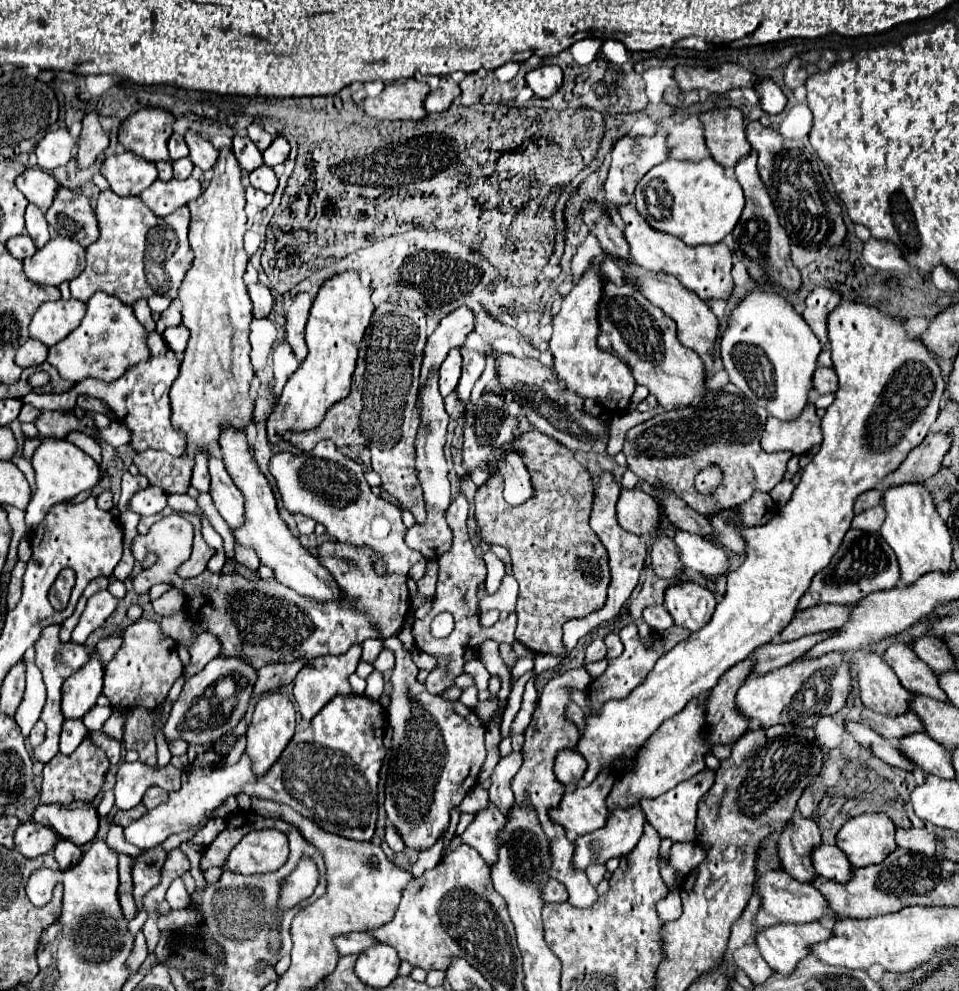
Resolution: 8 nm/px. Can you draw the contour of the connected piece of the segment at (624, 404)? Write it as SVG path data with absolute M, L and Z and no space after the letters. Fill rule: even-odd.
M593 263L563 299L561 311L553 319L551 351L555 357L555 373L565 379L567 389L571 389L573 393L581 393L583 399L597 399L601 407L611 413L623 413L629 407L629 399L635 391L635 381L625 363L597 347L597 307L603 297L603 283L605 277L601 271L601 263Z

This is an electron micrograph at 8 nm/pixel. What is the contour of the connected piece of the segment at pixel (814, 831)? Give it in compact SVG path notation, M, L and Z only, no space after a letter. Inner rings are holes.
M795 815L779 837L779 859L783 869L799 883L811 883L817 873L811 861L813 849L821 845L821 831L813 819Z

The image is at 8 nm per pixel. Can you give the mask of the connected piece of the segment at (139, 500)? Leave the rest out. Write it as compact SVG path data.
M145 487L141 491L137 491L129 503L127 503L127 509L139 513L141 517L149 517L149 515L157 515L159 511L163 511L167 505L167 493L159 487Z

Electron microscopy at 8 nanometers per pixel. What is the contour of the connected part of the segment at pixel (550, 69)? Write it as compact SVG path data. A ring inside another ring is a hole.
M545 65L545 67L529 71L527 77L525 77L525 81L527 81L527 87L533 89L535 97L547 99L547 97L551 97L561 87L563 73L555 65Z

